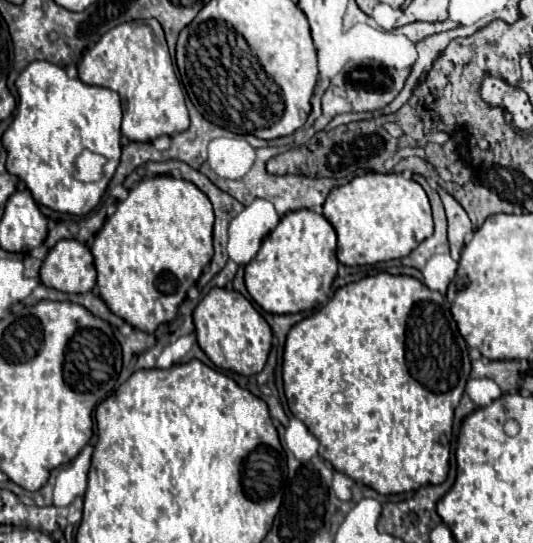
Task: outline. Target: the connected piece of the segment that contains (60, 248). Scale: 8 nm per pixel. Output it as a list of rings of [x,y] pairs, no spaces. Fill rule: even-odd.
[[[59,240],[43,260],[39,280],[53,290],[83,294],[95,286],[95,274],[93,256],[85,244],[77,240]]]

